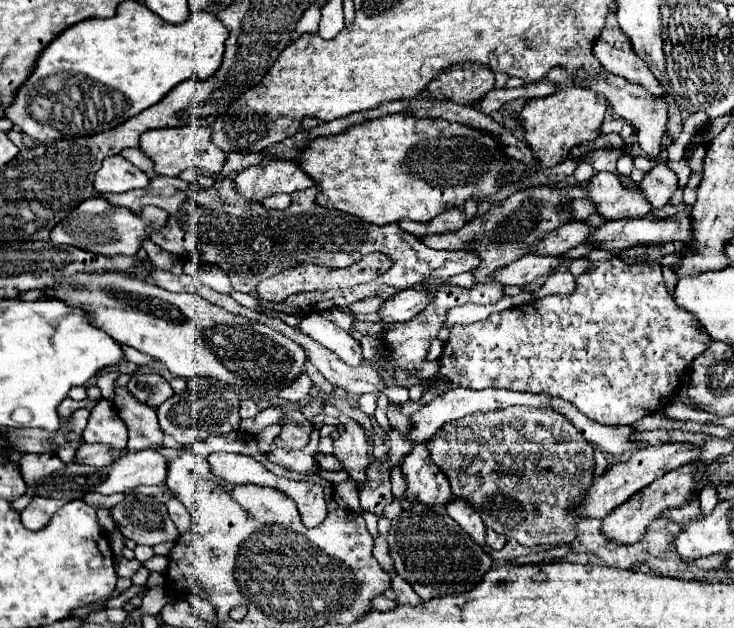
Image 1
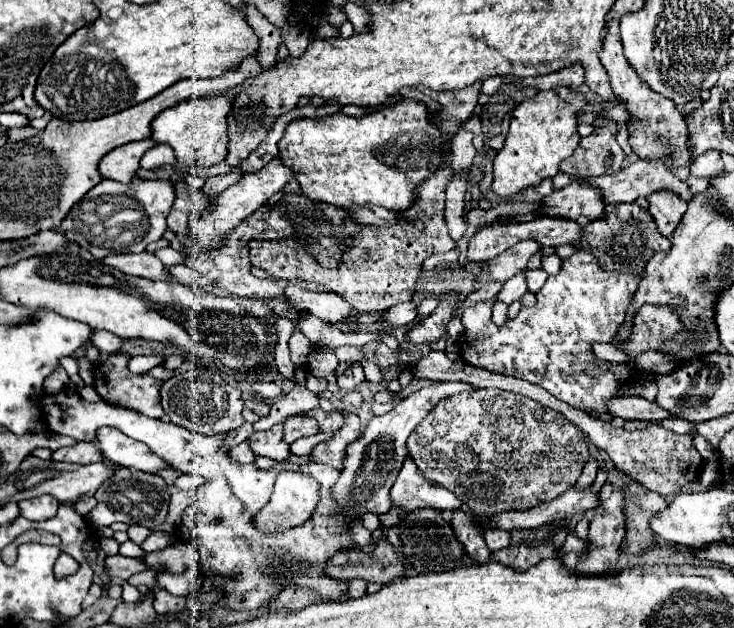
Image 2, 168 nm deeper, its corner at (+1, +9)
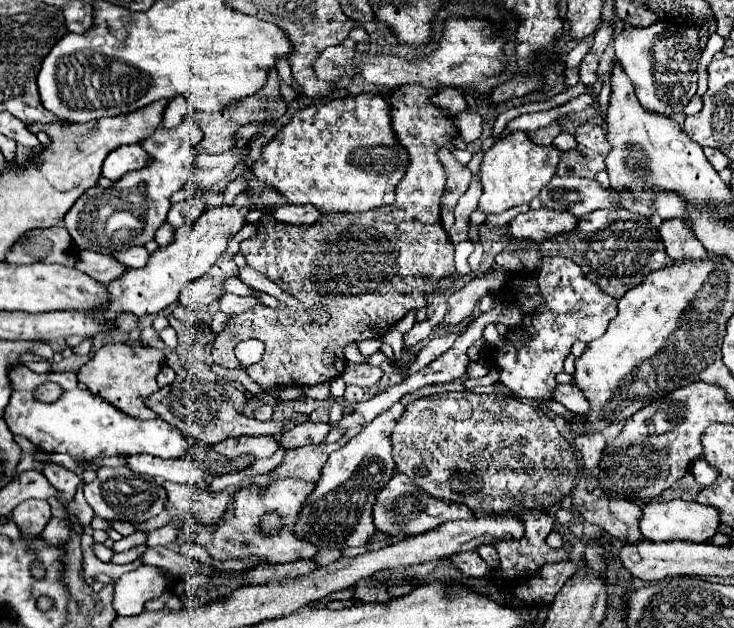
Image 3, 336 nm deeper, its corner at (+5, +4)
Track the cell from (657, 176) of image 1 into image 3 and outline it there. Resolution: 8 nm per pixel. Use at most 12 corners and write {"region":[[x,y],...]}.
{"region":[[679,219],[659,227],[673,261],[709,257],[691,229]]}

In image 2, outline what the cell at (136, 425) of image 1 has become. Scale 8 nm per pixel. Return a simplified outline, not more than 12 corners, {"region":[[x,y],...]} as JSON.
{"region":[[129,356],[95,368],[95,390],[109,404],[163,418],[151,376],[131,374]]}

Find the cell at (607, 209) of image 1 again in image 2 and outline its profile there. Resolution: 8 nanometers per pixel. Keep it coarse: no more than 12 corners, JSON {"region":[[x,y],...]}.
{"region":[[569,184],[543,198],[547,216],[581,226],[605,216],[595,188]]}

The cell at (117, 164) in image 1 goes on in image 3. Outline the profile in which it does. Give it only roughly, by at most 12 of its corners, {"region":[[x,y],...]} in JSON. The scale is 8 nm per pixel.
{"region":[[135,143],[113,149],[103,177],[117,181],[149,167],[151,157]]}

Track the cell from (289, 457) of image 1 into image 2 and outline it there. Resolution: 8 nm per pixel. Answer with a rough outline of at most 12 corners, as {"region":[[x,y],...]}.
{"region":[[281,424],[255,432],[249,440],[257,456],[287,460],[289,444]]}

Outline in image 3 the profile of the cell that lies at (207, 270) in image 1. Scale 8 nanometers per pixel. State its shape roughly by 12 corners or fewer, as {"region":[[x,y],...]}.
{"region":[[127,247],[111,253],[125,267],[143,267],[149,259],[145,247]]}

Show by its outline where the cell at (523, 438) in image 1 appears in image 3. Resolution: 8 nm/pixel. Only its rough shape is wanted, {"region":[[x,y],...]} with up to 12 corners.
{"region":[[409,403],[395,471],[475,515],[549,509],[579,475],[539,409]]}

